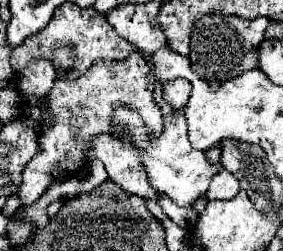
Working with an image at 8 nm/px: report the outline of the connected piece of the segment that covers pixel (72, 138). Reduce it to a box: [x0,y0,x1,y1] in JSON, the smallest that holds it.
[17,53,163,203]

